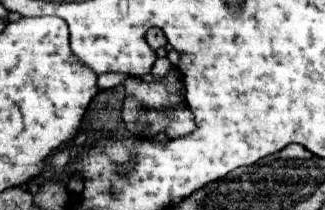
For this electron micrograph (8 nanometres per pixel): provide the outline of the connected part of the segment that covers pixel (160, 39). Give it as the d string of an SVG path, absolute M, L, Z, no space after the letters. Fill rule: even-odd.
M152 28L152 30L146 34L146 40L148 40L148 44L150 44L152 48L160 48L160 46L166 46L166 44L168 44L164 32L158 30L158 28Z

